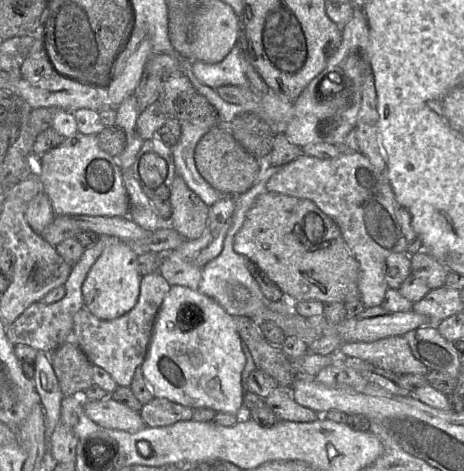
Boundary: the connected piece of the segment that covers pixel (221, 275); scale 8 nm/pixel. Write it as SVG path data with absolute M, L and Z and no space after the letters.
M266 165L262 178L247 192L235 197L235 211L231 219L230 227L226 235L223 250L219 256L209 261L202 267L202 279L198 290L217 301L224 310L232 316L244 316L255 320L256 312L268 304L259 284L250 273L246 257L234 250L234 238L242 227L246 214L253 206L258 196L265 191L266 182L269 179Z

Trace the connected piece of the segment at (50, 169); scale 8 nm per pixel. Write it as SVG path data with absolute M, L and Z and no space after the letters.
M78 132L65 138L58 147L37 159L37 164L38 177L42 183L43 193L51 201L56 215L127 217L130 203L122 171L114 157L100 148L97 135L84 135Z

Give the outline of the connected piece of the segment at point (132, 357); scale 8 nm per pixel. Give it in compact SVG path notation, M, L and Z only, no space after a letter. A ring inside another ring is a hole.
M159 272L147 274L141 278L137 303L123 316L114 320L100 320L86 308L73 316L73 341L81 347L90 362L107 371L118 386L130 387L136 369L141 367L156 315L170 288L171 285Z

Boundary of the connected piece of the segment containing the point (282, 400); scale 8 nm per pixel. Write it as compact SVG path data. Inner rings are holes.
M277 387L264 400L279 420L313 422L321 416L317 412L297 403L292 397L290 389Z

